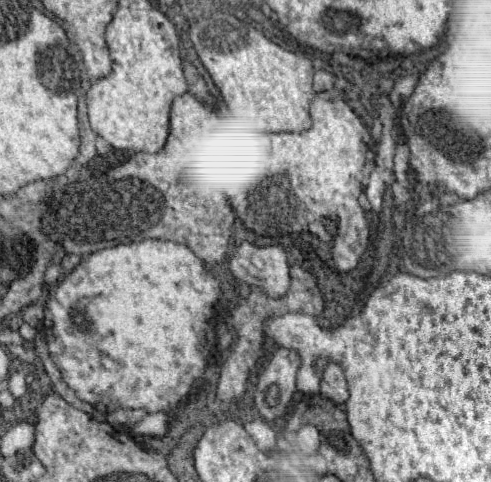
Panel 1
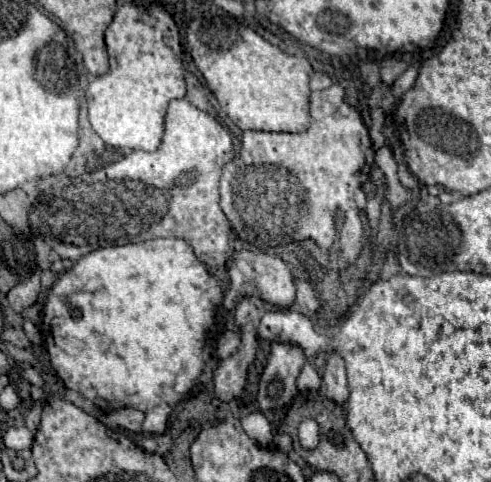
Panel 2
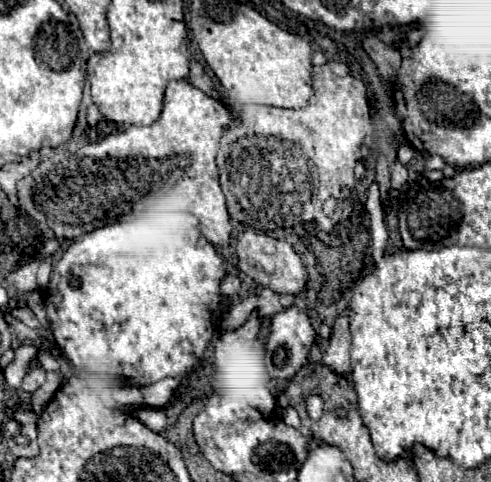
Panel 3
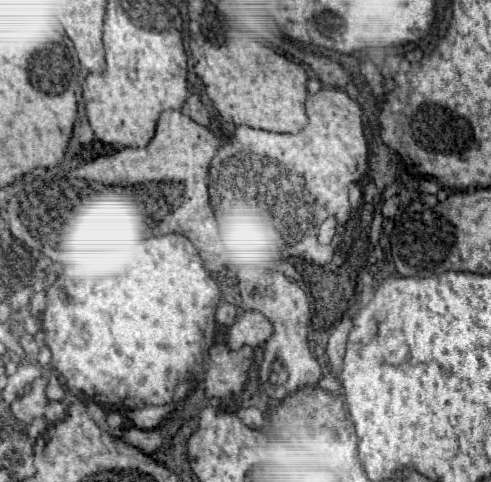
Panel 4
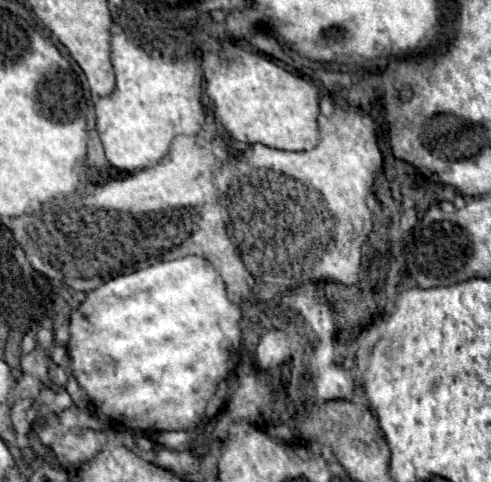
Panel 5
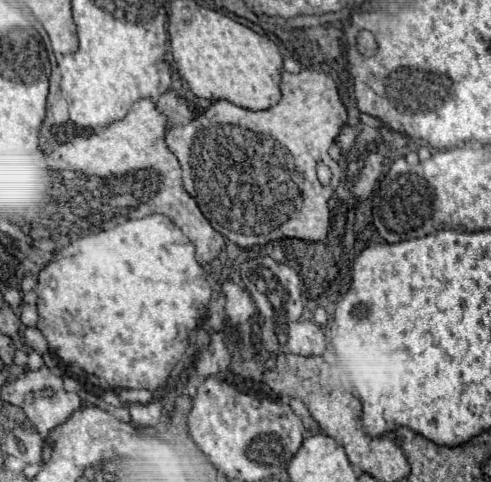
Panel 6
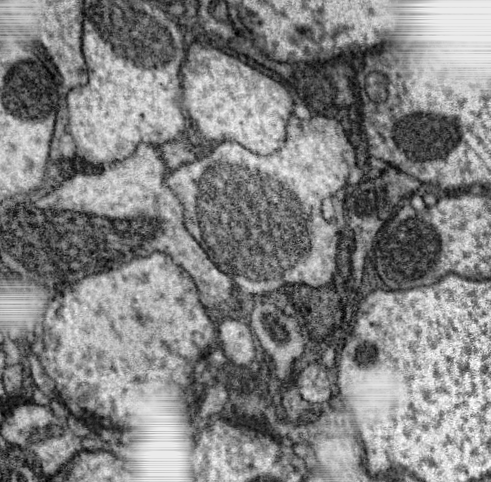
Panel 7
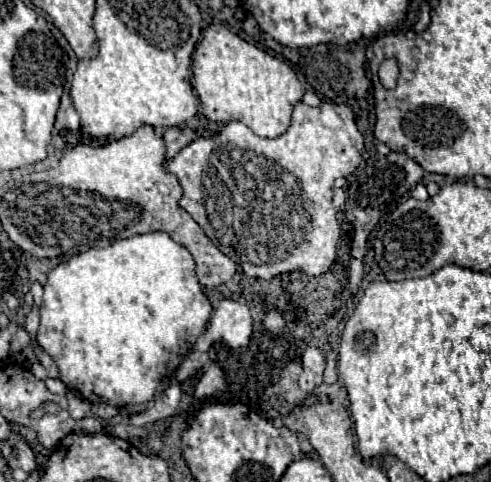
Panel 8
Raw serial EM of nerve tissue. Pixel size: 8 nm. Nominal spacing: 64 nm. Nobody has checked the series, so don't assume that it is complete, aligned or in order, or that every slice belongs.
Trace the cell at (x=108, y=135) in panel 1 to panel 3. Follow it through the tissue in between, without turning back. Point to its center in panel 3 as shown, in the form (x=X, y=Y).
(x=150, y=45)

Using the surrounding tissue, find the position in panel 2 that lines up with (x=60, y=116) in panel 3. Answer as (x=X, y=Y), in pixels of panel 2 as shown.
(x=57, y=139)

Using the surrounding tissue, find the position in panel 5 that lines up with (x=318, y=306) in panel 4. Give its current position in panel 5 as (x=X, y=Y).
(x=343, y=321)

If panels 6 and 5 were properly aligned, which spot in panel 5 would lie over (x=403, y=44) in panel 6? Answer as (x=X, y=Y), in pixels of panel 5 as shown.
(x=439, y=91)

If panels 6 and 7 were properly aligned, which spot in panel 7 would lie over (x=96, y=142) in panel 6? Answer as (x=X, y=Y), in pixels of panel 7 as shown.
(x=106, y=181)

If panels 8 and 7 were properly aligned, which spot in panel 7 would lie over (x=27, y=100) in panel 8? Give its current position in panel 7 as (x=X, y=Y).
(x=17, y=128)

